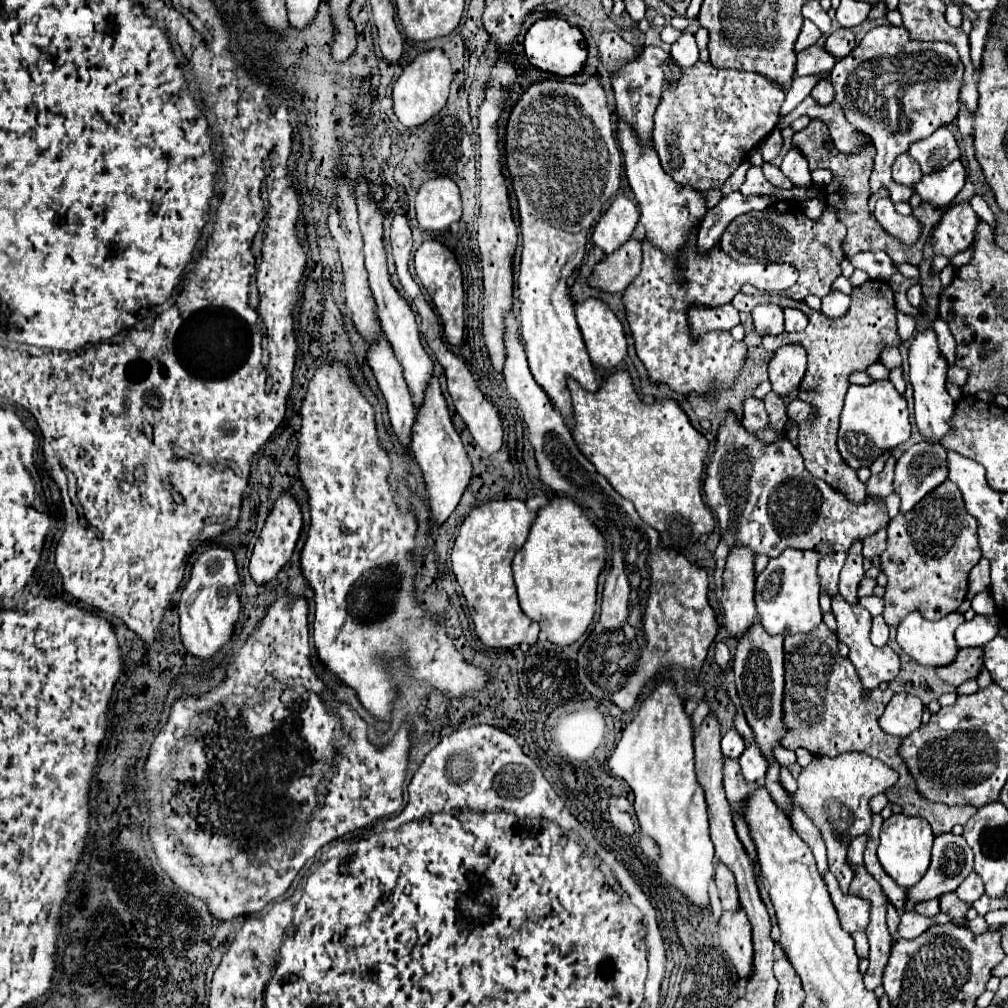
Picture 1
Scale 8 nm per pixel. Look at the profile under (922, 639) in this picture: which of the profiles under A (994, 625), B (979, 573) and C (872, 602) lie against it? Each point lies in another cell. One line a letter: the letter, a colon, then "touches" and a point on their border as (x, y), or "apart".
A: touches (954, 634)
B: apart
C: apart

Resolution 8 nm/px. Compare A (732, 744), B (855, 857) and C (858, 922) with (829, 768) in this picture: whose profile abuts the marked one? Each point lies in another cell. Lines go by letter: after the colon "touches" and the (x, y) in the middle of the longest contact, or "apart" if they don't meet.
A: apart
B: touches (849, 846)
C: touches (838, 882)

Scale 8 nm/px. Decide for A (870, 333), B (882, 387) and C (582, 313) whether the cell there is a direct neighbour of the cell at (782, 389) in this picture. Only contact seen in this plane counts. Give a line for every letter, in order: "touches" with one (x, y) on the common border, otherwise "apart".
A: touches (806, 359)
B: apart
C: apart

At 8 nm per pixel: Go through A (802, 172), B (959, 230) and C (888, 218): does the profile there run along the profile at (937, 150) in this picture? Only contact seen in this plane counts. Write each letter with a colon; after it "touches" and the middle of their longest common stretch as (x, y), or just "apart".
A: apart
B: apart
C: apart

